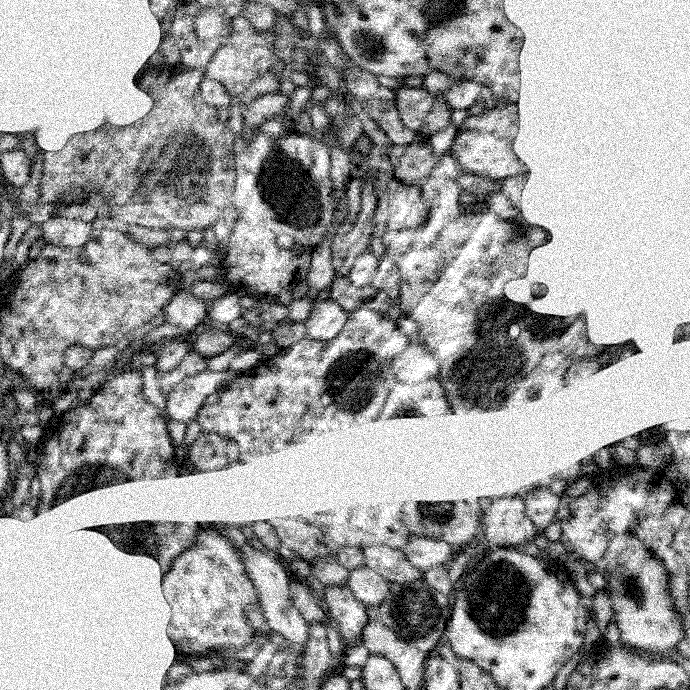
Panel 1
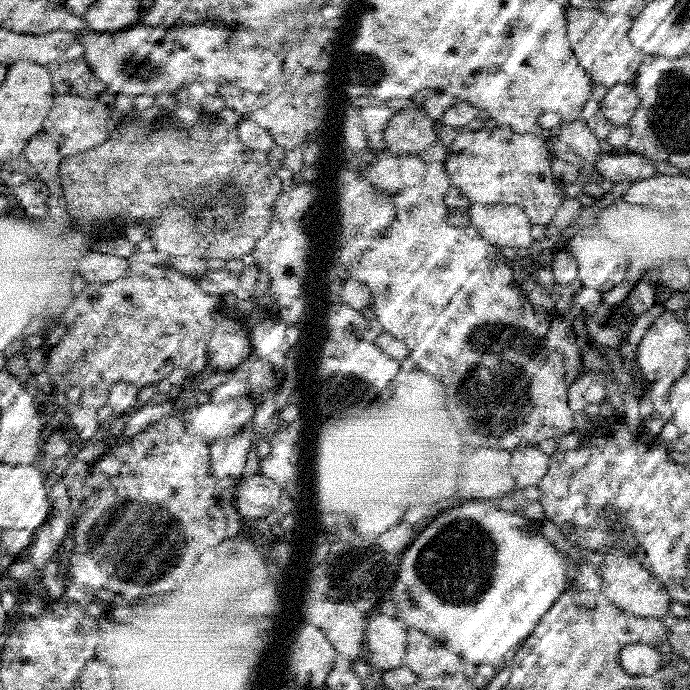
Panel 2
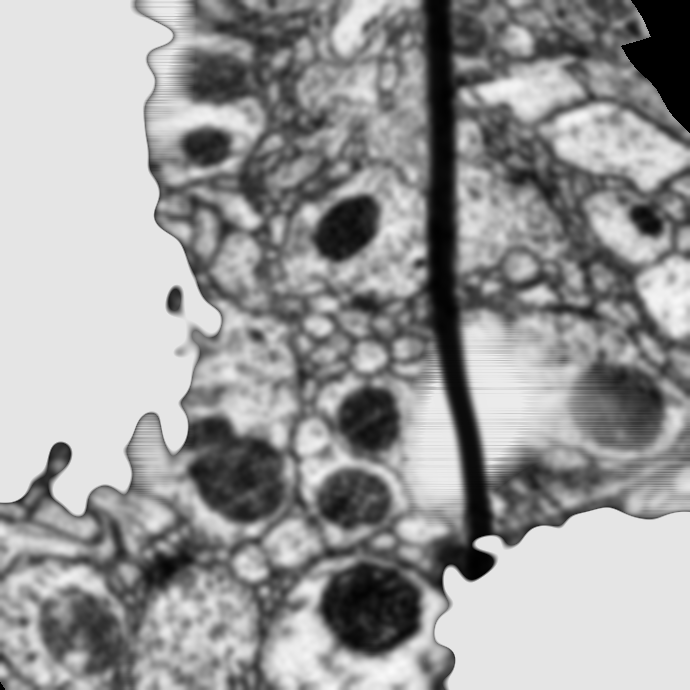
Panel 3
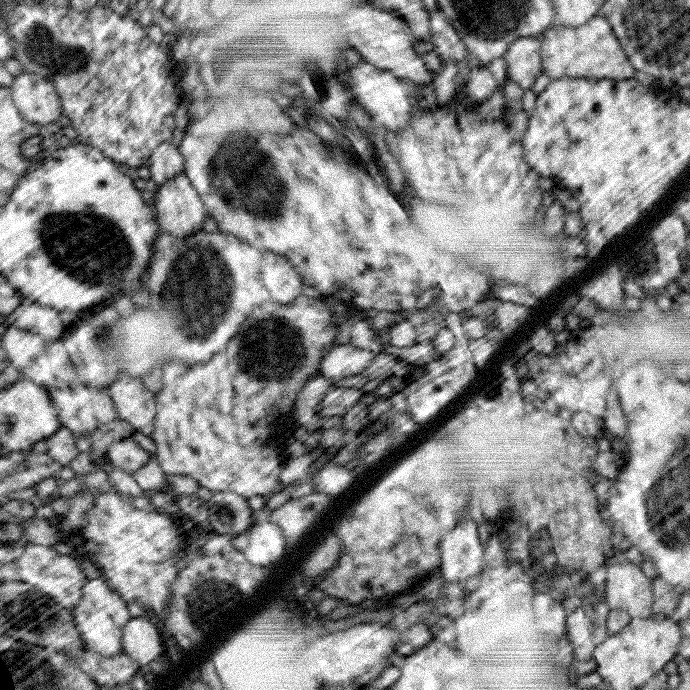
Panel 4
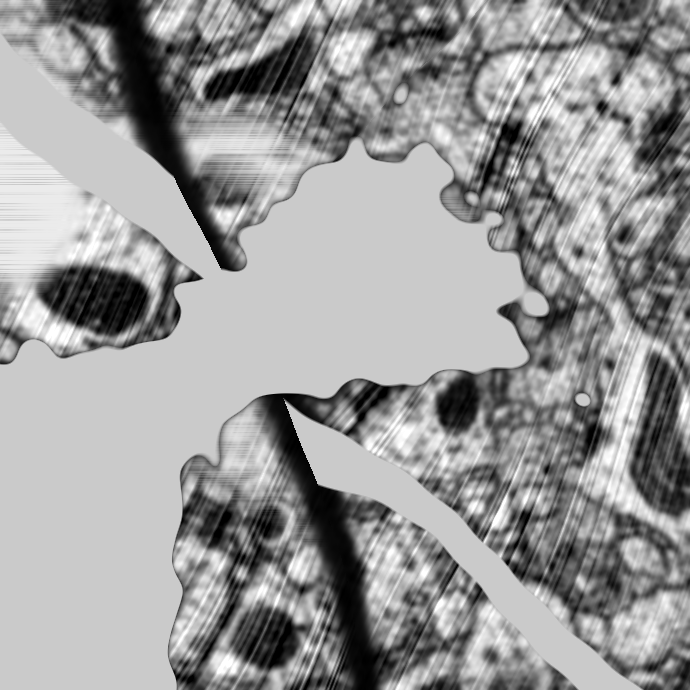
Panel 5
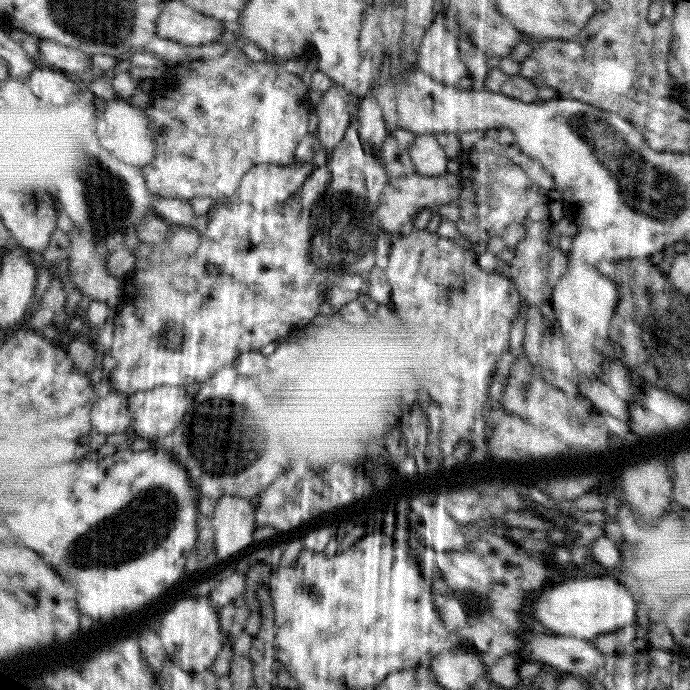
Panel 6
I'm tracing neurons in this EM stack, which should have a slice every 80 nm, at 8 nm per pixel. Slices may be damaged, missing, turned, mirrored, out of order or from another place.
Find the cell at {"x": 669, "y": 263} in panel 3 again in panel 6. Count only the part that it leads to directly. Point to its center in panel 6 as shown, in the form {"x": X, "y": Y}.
{"x": 575, "y": 609}

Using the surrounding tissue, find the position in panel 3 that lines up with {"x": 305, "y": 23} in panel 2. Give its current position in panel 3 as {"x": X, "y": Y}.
{"x": 299, "y": 28}

